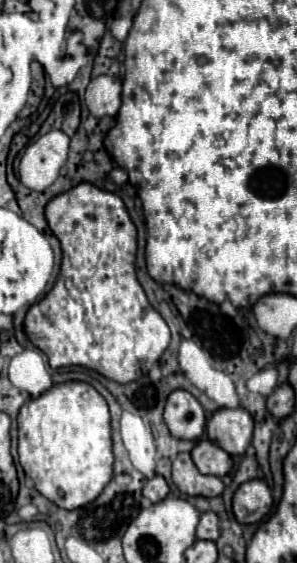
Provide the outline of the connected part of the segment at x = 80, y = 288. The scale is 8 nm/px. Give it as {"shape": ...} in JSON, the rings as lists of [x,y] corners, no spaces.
{"shape":[[[81,182],[69,192],[55,196],[45,208],[45,218],[63,248],[61,274],[51,292],[27,310],[25,334],[33,346],[47,354],[51,368],[85,366],[117,384],[129,384],[143,378],[167,350],[171,332],[161,314],[149,304],[137,280],[137,230],[127,206],[117,194],[103,192],[93,184]]]}

